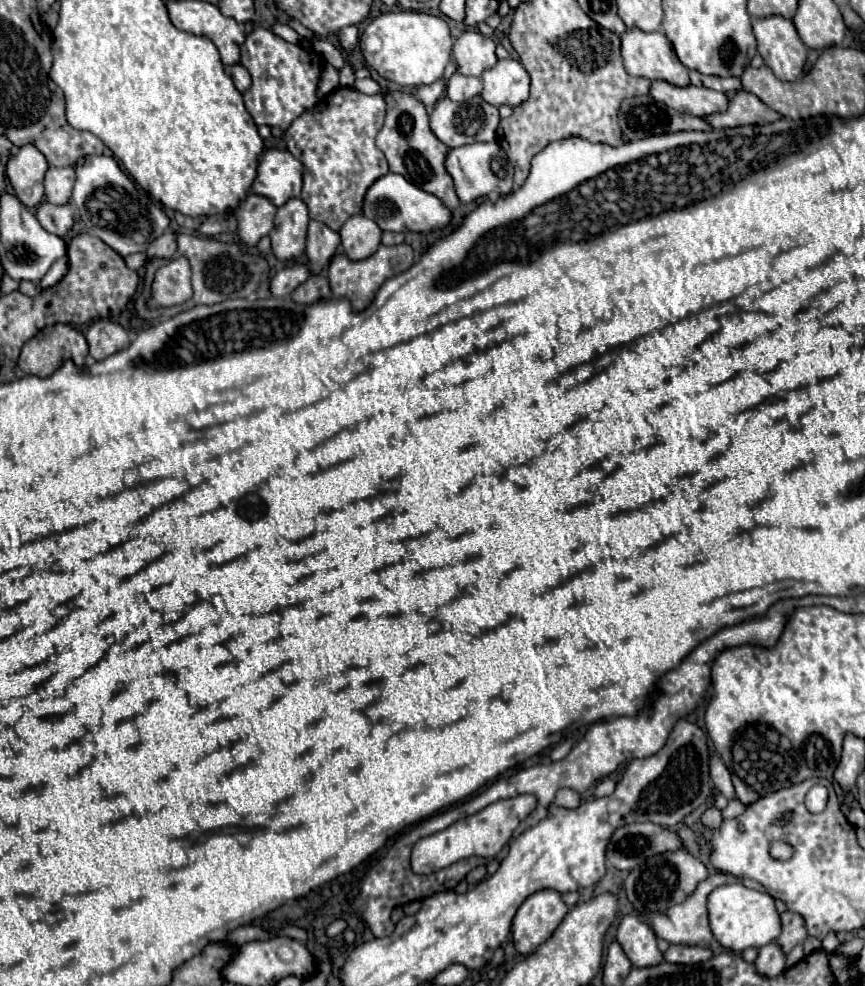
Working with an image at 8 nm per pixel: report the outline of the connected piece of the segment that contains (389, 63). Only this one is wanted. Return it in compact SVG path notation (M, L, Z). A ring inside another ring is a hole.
M385 12L377 16L361 36L361 52L369 68L377 70L379 76L401 84L405 88L415 88L421 84L433 84L443 76L443 68L451 60L453 38L445 20L425 14L425 12ZM369 38L377 38L379 44L373 44L373 52L367 46Z

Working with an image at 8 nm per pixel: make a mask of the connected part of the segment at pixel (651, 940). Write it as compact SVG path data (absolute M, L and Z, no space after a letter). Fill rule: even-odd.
M625 916L617 928L617 942L635 968L657 966L663 962L663 954L657 948L653 930L639 922L637 916Z

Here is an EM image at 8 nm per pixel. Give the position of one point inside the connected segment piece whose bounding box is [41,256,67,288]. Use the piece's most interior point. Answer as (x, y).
(58, 269)

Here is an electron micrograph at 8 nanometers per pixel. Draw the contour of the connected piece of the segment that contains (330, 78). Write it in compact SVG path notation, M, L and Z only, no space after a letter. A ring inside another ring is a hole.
M327 64L321 74L321 80L319 80L319 96L327 96L335 88L339 88L339 74L331 64Z

